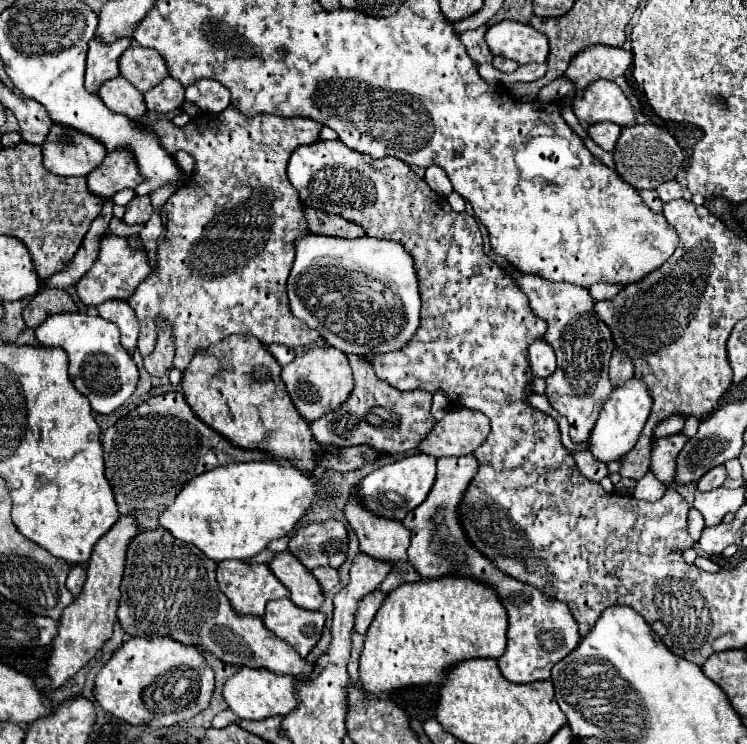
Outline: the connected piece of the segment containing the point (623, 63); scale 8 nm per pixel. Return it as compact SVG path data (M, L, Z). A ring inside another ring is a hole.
M593 45L579 51L569 63L565 77L573 83L575 93L597 79L617 79L633 65L633 51L619 47Z

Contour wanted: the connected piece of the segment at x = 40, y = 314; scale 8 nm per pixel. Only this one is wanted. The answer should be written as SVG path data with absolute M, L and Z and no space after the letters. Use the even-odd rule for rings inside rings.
M41 289L33 297L29 307L25 307L23 319L25 319L27 327L37 329L47 319L47 315L75 313L75 311L77 311L77 305L69 297L67 291L63 291L63 289Z

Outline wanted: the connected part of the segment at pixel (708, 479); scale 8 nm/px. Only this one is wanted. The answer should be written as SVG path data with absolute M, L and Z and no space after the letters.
M719 465L719 467L713 467L709 473L705 473L705 475L701 477L699 483L697 483L697 487L699 487L699 491L713 491L713 489L721 487L721 485L725 483L725 479L727 479L725 467Z

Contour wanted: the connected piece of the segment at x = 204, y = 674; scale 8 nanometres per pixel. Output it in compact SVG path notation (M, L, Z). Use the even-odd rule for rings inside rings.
M131 637L119 647L119 651L113 653L113 657L105 663L105 667L99 671L95 679L95 697L99 705L107 713L131 725L147 723L151 727L163 727L187 721L209 705L211 693L213 693L213 669L207 665L201 651L197 647L177 643L175 639L169 637Z

